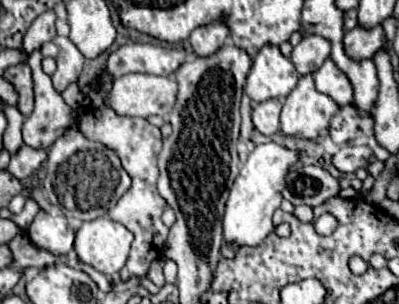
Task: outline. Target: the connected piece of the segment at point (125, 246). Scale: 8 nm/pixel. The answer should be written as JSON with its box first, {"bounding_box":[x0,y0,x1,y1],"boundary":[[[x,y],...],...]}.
{"bounding_box":[74,218,134,276],"boundary":[[[94,218],[82,222],[76,232],[74,250],[80,262],[94,266],[98,272],[112,276],[126,264],[134,236],[126,226],[110,218]]]}

